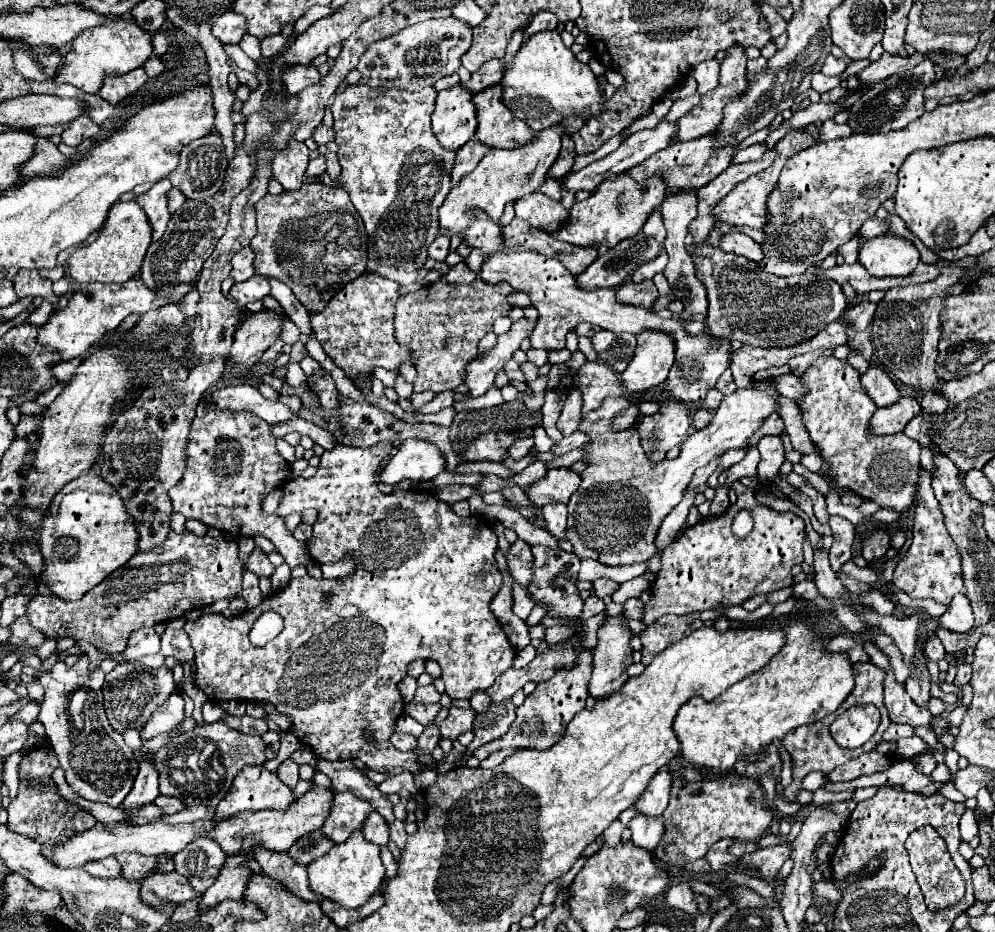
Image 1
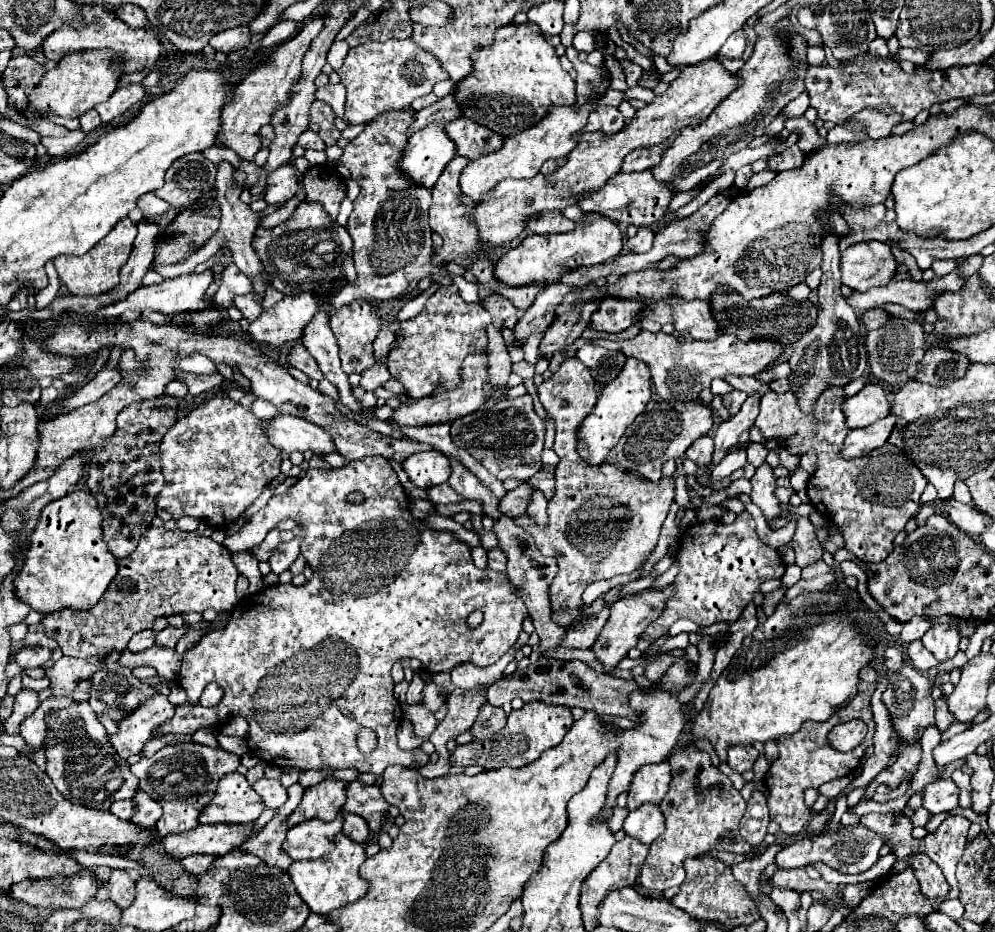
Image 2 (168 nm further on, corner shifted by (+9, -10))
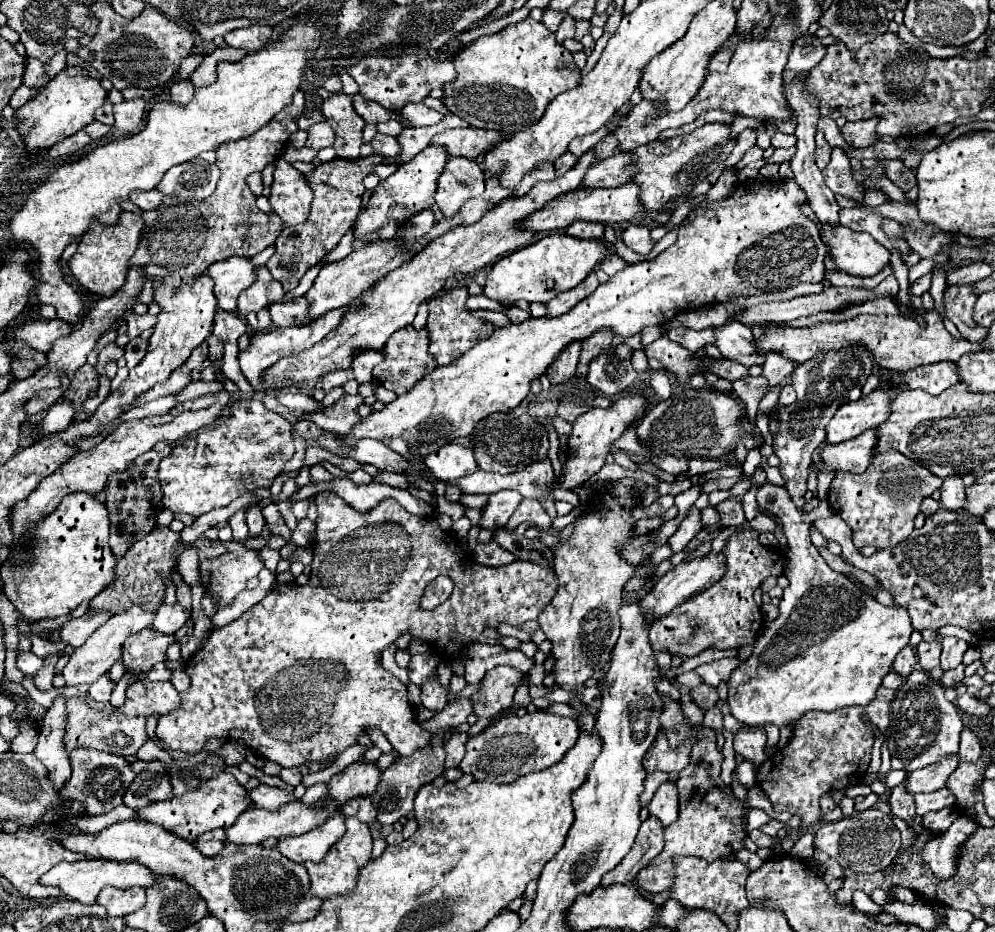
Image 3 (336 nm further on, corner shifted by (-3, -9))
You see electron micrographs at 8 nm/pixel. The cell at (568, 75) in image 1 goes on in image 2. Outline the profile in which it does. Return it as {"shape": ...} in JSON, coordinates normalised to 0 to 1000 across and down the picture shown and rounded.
{"shape":[[[512,26],[499,30],[493,49],[475,56],[475,75],[457,90],[455,103],[467,127],[504,146],[514,146],[538,135],[556,112],[576,114],[578,88],[564,73],[558,52],[546,41],[540,26]]]}

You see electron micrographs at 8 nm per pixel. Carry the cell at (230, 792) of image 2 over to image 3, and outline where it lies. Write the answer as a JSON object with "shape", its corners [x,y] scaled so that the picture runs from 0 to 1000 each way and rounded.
{"shape":[[[222,829],[222,834],[214,834],[214,838],[206,838],[198,851],[186,851],[186,855],[174,855],[172,859],[166,862],[154,862],[142,870],[138,870],[140,879],[148,879],[154,883],[164,885],[168,892],[194,902],[200,894],[212,892],[216,887],[226,887],[234,885],[234,881],[252,868],[254,859],[250,855],[250,849],[232,832],[232,829]]]}

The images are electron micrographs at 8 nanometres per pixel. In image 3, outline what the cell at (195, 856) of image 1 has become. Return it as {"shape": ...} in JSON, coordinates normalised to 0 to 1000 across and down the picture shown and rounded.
{"shape":[[[200,902],[200,905],[196,905],[196,909],[198,909],[206,920],[216,920],[216,917],[224,911],[222,902]]]}

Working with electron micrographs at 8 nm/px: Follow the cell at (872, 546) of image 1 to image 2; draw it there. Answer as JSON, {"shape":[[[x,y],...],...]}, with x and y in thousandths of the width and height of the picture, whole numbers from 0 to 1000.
{"shape":[[[833,416],[823,425],[817,446],[811,446],[803,440],[801,427],[795,421],[771,421],[765,427],[765,442],[759,457],[769,472],[787,468],[795,487],[805,489],[813,483],[821,485],[821,504],[811,517],[811,530],[817,543],[845,569],[849,588],[861,601],[885,603],[897,590],[899,575],[910,567],[912,558],[922,552],[926,543],[924,532],[932,521],[932,513],[928,513],[906,482],[893,475],[889,479],[889,487],[881,485],[859,494],[845,491],[843,483],[853,464],[845,442],[847,429],[845,416]]]}

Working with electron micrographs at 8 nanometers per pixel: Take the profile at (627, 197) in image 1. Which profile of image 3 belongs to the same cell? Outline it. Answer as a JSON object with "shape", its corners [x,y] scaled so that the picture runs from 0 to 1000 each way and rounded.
{"shape":[[[558,248],[542,256],[540,261],[502,278],[489,295],[485,314],[491,321],[508,327],[518,325],[520,321],[528,321],[532,325],[548,325],[560,314],[572,312],[582,306],[612,271],[614,267],[608,256],[580,256],[572,254],[570,250]]]}

